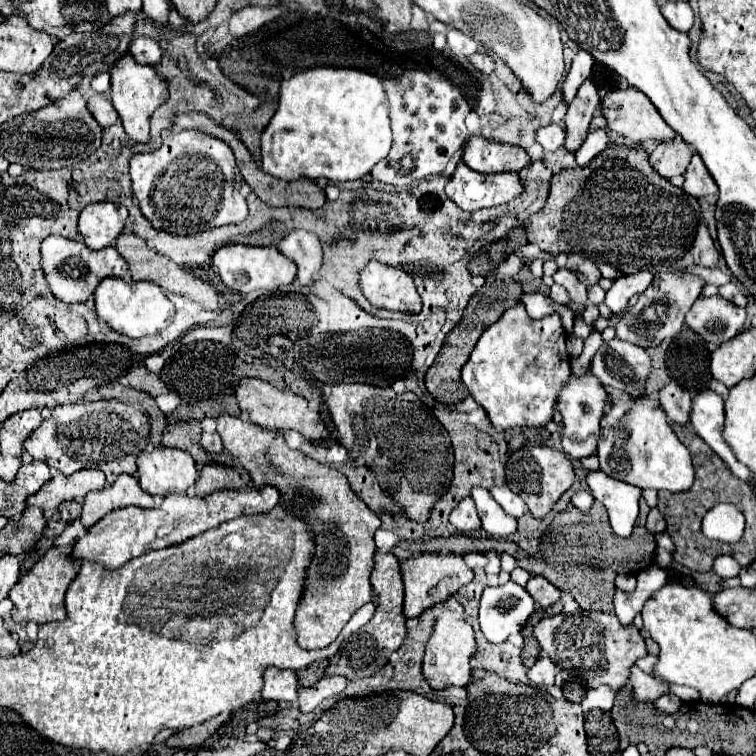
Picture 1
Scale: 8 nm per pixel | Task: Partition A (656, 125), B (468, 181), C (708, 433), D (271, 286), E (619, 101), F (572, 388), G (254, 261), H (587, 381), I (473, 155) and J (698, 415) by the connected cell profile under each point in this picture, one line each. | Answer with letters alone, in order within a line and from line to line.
A E
B
C J
D G
F H
I

